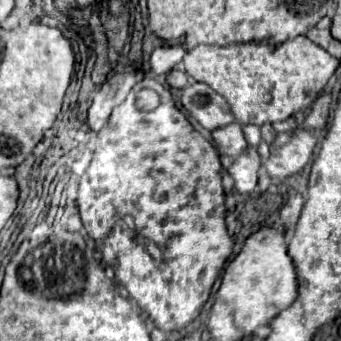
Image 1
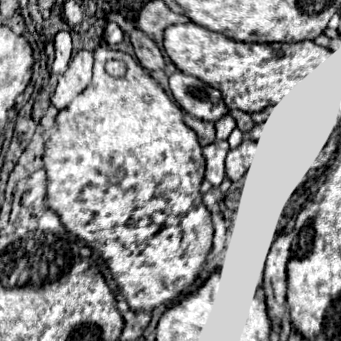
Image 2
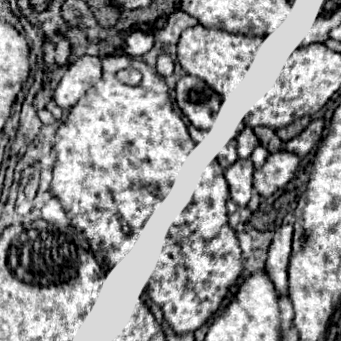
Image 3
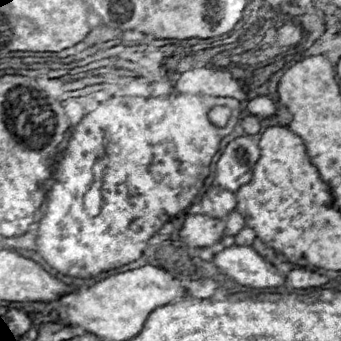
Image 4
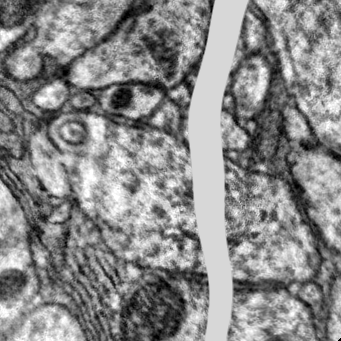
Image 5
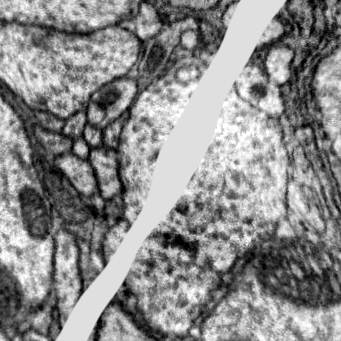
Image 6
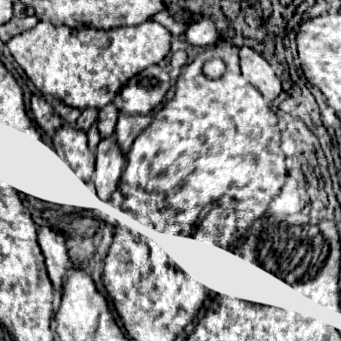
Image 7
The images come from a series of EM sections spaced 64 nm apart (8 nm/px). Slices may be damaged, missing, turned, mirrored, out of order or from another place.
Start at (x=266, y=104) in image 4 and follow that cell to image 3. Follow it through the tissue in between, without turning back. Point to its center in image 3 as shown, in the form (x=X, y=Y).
(x=138, y=43)

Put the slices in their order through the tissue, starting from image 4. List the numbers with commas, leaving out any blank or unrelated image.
4, 1, 5, 7, 3, 2, 6

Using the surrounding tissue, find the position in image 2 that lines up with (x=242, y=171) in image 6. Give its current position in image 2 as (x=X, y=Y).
(x=96, y=160)

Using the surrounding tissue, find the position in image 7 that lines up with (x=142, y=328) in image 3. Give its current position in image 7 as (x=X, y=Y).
(x=207, y=337)

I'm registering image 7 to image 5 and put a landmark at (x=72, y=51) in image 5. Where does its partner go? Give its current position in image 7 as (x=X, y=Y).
(x=149, y=16)

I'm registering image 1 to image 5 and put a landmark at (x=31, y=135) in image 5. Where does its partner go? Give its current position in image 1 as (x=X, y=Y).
(x=119, y=71)

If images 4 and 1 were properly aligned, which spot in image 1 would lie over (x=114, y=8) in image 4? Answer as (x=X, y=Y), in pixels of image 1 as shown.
(x=10, y=151)

